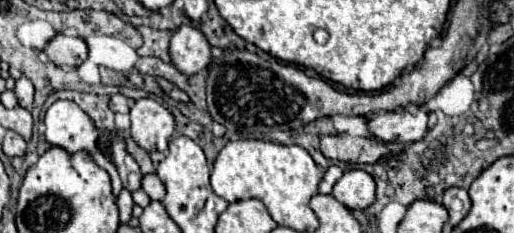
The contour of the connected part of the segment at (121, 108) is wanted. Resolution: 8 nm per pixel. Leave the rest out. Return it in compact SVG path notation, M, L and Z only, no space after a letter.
M115 94L115 96L111 96L109 108L111 108L113 112L123 112L123 114L127 114L127 112L129 112L129 100L127 100L123 94Z

